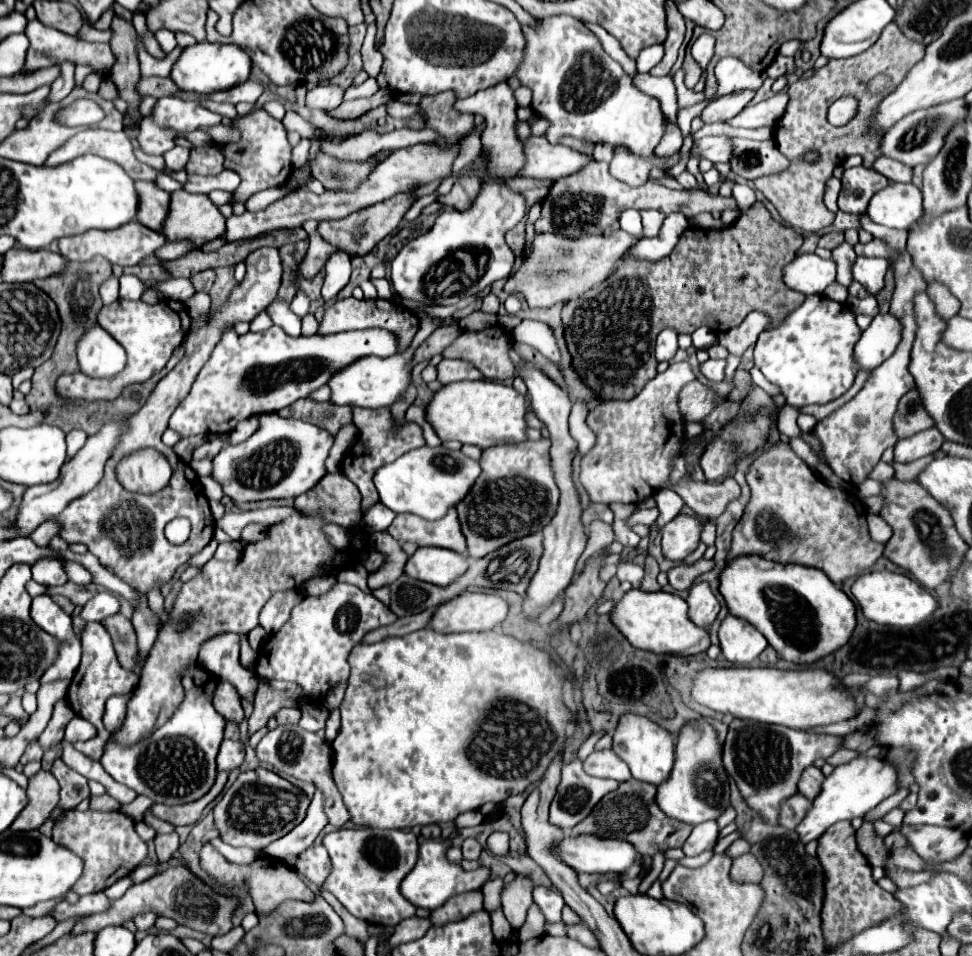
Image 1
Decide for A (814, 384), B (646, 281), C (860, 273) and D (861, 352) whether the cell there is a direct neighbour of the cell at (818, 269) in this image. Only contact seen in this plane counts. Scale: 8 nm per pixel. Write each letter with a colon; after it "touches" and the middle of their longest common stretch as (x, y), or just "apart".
A: touches (813, 294)
B: touches (786, 283)
C: apart
D: apart

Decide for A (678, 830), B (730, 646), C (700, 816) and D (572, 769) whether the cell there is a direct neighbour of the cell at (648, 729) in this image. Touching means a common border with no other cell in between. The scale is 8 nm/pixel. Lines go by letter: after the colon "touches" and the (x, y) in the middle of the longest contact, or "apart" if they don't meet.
A: touches (644, 781)
B: apart
C: touches (673, 764)
D: apart

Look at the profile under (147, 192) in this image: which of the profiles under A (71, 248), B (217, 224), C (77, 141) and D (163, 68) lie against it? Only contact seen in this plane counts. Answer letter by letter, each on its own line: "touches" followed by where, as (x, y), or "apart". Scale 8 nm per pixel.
A: touches (147, 227)
B: touches (169, 213)
C: touches (145, 180)
D: apart

